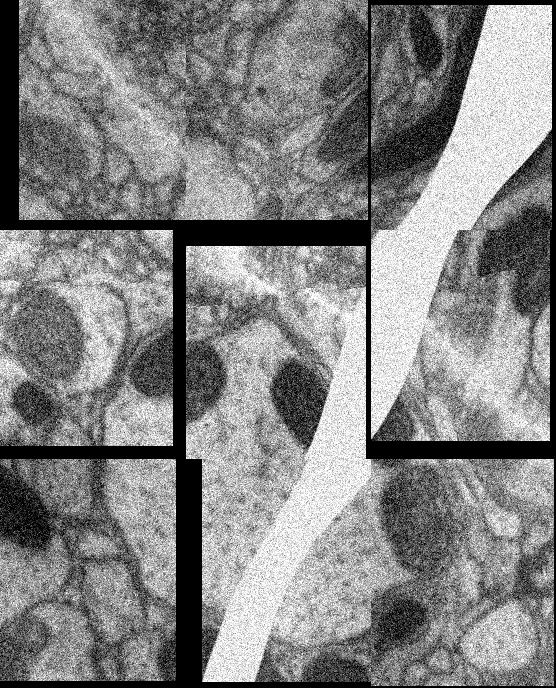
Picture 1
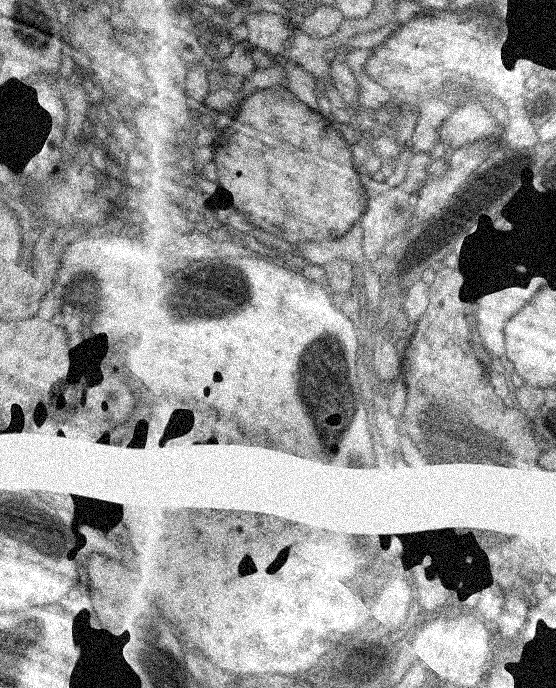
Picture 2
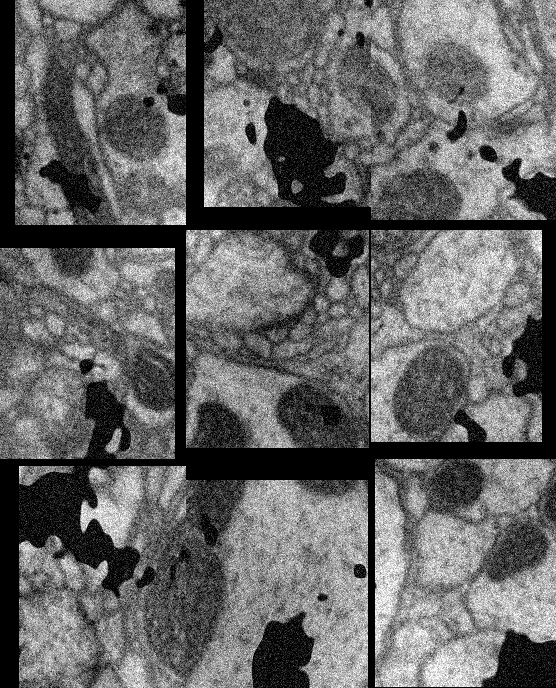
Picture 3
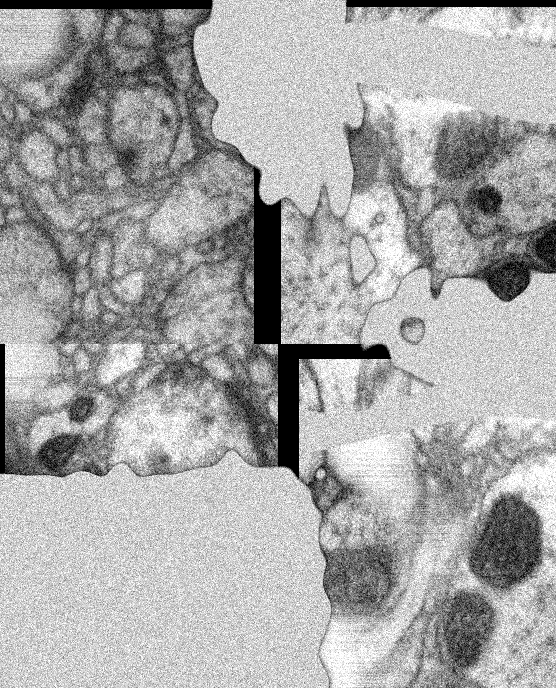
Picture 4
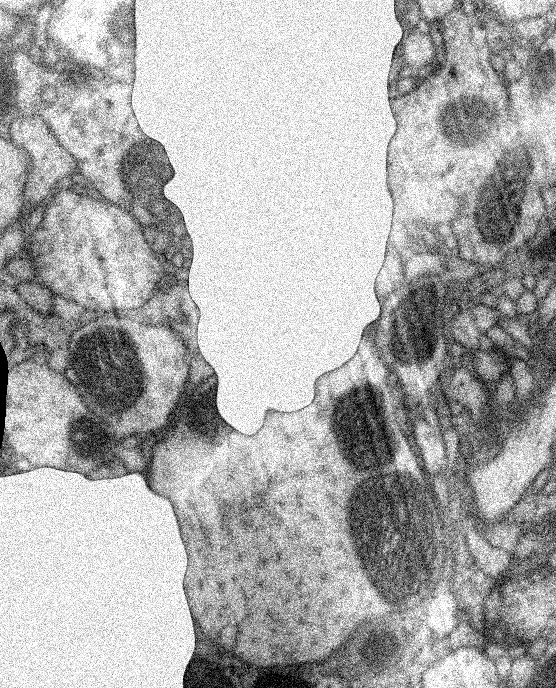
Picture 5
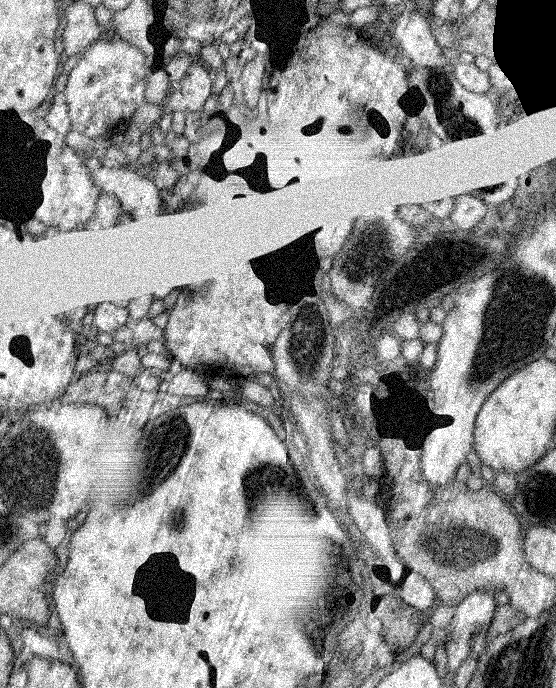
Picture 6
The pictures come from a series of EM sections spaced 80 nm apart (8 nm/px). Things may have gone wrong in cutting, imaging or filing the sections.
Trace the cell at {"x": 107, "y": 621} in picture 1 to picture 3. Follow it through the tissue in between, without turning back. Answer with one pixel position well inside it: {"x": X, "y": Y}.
{"x": 412, "y": 642}

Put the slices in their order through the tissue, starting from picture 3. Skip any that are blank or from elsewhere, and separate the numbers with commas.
3, 5, 1, 6, 4, 2

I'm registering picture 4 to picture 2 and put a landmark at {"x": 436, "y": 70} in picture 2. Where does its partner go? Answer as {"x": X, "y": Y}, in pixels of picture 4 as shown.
{"x": 204, "y": 453}

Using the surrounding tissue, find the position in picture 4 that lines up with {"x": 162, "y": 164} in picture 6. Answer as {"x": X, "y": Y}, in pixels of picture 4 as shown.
{"x": 75, "y": 205}

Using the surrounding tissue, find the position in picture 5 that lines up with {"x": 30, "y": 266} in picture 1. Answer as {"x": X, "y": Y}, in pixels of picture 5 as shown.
{"x": 139, "y": 300}

